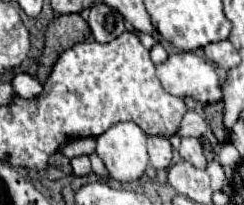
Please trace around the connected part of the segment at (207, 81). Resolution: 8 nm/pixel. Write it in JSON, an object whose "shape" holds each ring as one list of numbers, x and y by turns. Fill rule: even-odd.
{"shape":[[196,53,171,54,164,63,156,65,156,77,166,93,176,97,192,97,200,103,216,103,220,101,220,83,212,71,212,65,204,59,198,59]]}

